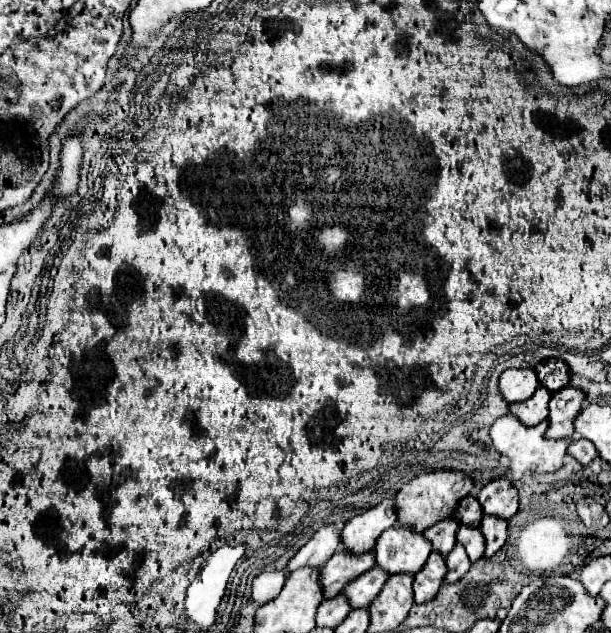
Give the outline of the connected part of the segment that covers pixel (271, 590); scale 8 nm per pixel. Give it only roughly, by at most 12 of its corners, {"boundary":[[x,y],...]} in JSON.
{"boundary":[[261,572],[253,600],[267,604],[281,592],[283,572]]}

